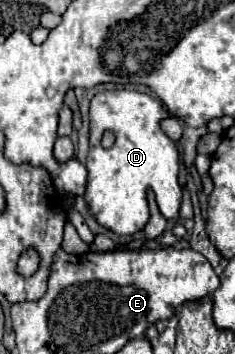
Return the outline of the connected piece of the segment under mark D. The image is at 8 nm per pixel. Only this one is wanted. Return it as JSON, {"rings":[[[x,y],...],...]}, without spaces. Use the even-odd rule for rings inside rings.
{"rings":[[[104,91],[98,93],[92,103],[90,103],[90,175],[88,175],[88,185],[84,193],[84,201],[88,209],[92,211],[92,217],[106,229],[118,233],[118,235],[132,235],[134,231],[144,229],[150,213],[148,213],[148,199],[146,191],[152,189],[156,193],[156,203],[160,207],[160,213],[166,219],[176,221],[178,211],[180,211],[180,201],[182,201],[182,191],[178,183],[178,169],[180,169],[180,155],[174,145],[174,141],[160,129],[160,119],[162,115],[168,115],[164,107],[160,105],[158,99],[138,93],[138,91]],[[104,131],[114,131],[116,143],[112,149],[104,149],[100,145],[102,133]]]}

